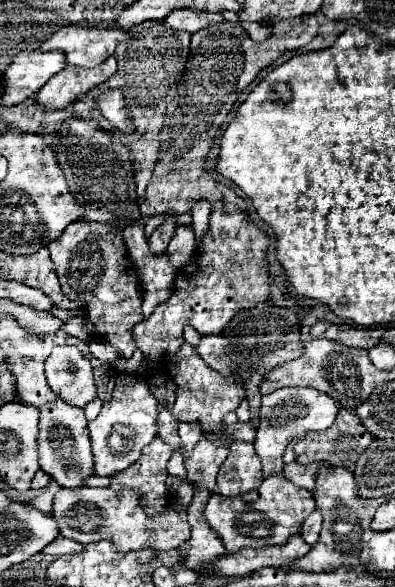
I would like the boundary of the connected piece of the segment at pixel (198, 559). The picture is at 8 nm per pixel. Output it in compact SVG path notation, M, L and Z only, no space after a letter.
M208 489L194 491L194 499L186 509L192 535L178 547L178 551L184 553L184 559L178 561L174 567L196 569L198 565L212 565L226 553L220 537L210 529L210 525L206 525L206 519L202 517L202 509L206 507L208 497L210 497Z

